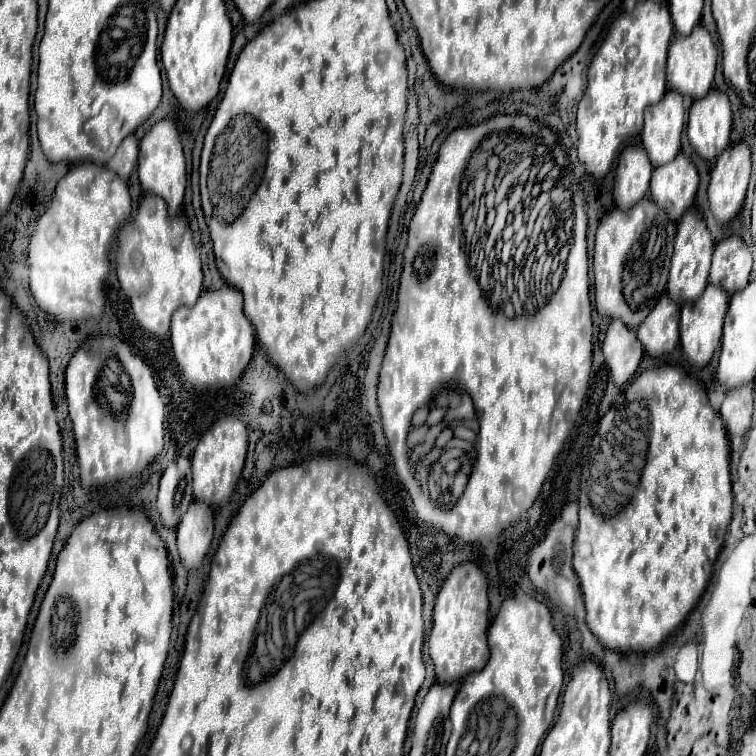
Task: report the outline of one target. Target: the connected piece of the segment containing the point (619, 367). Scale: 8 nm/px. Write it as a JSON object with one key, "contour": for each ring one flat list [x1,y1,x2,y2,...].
{"contour":[[618,319,610,323,602,343,602,351,612,373,614,385,618,387,626,385,634,377,644,355,644,349,636,339,636,331,628,329]]}

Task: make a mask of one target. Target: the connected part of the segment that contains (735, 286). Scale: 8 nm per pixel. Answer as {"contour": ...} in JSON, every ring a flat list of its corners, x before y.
{"contour":[[732,235,716,243,712,255,710,283,718,283,718,287,726,289,728,295,738,293,748,285,750,269,752,255,740,237]]}

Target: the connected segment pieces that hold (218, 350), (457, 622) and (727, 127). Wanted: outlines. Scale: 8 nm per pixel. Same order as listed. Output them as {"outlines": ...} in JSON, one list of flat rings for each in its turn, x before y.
{"outlines":[[[230,285,204,291,194,307,178,307,172,315,172,351,184,379,194,387,232,387,254,353,254,327,244,317,242,293]],[[474,563,456,567,442,585,434,605,434,625,428,639,430,657,436,665,440,683,452,683,472,671,480,671,488,661,488,581,484,571]],[[718,89,692,103,688,113,688,141,704,161,716,157,730,145,732,109,730,101]]]}

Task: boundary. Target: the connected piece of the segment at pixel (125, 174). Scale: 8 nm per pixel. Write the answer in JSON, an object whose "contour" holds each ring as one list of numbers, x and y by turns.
{"contour":[[128,135,106,167,110,167,110,171,114,171,120,179,128,179,130,173,134,171,136,161,138,161,138,141,134,135]]}

